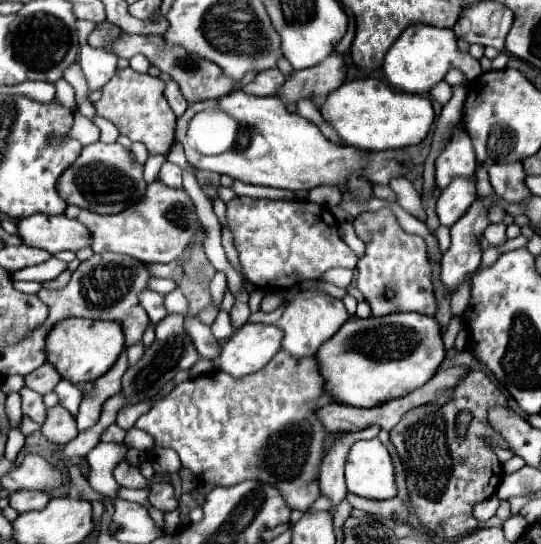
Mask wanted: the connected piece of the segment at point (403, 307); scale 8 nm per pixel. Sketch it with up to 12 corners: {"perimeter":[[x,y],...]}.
{"perimeter":[[389,208],[353,220],[373,316],[433,316],[425,240]]}

